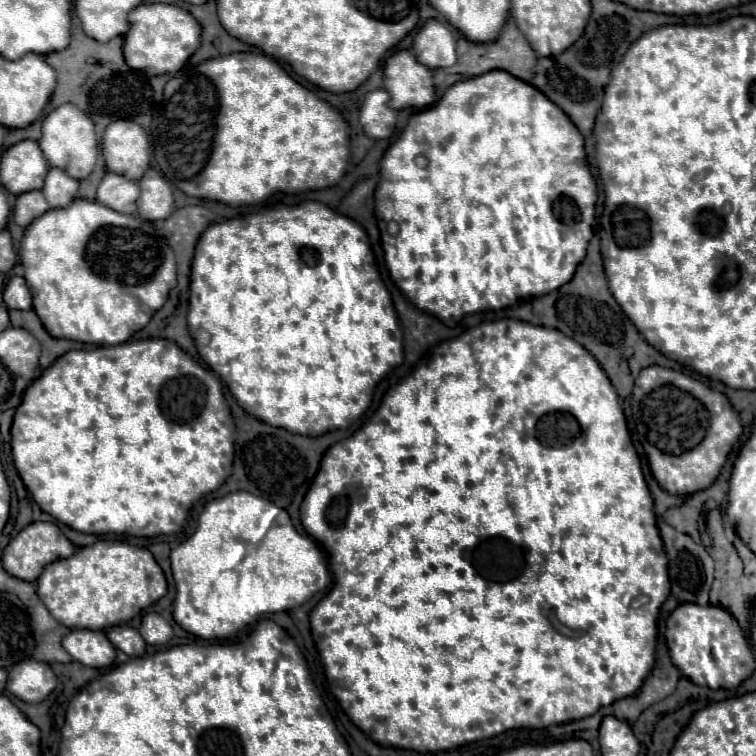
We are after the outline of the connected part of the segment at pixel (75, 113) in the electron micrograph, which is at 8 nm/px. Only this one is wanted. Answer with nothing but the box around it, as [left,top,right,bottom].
[38,104,98,180]

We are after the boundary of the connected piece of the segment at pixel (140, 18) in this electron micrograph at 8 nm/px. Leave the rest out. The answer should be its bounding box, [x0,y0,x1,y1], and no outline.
[124,4,202,76]

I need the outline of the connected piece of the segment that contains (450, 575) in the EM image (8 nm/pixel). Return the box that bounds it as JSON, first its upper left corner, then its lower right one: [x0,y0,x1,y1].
[300,318,670,752]

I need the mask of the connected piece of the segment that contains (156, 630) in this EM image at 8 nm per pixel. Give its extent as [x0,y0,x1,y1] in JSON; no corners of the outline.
[140,612,172,646]

